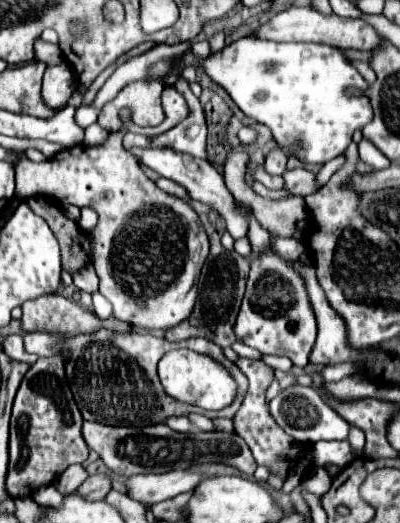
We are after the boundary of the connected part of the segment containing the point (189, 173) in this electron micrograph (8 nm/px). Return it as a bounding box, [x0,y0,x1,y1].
[131,148,249,240]

